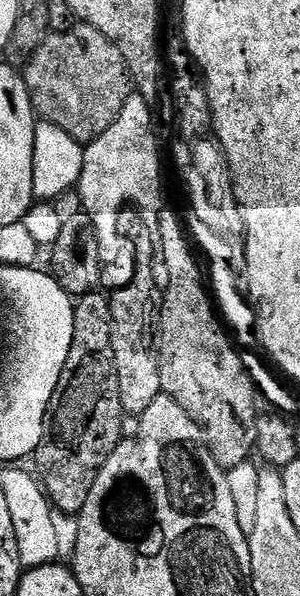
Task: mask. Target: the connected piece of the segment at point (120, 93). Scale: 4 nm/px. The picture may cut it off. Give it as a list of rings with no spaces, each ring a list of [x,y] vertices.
[[[82,24],[64,34],[48,34],[41,48],[37,48],[35,55],[28,60],[22,76],[27,81],[36,115],[42,121],[52,122],[57,128],[61,128],[61,132],[69,132],[73,140],[84,144],[97,140],[113,125],[117,116],[121,116],[121,108],[125,108],[133,93],[131,74],[121,52],[101,32]]]

